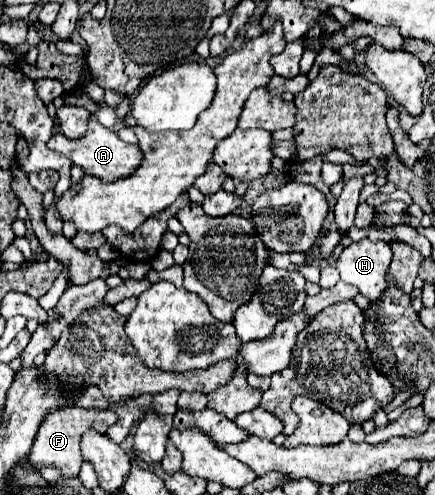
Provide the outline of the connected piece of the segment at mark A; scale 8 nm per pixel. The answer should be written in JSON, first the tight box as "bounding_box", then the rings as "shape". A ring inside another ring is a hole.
{"bounding_box":[48,116,142,182],"shape":[[[90,116],[90,122],[88,122],[88,132],[78,138],[78,140],[70,140],[62,134],[56,134],[48,140],[48,148],[60,152],[62,156],[70,158],[72,164],[80,166],[86,174],[92,174],[92,176],[98,176],[106,182],[114,182],[114,180],[120,180],[120,178],[128,178],[140,164],[142,164],[142,152],[138,146],[132,146],[132,144],[126,144],[118,138],[118,134],[110,128],[104,128],[96,116]]]}

